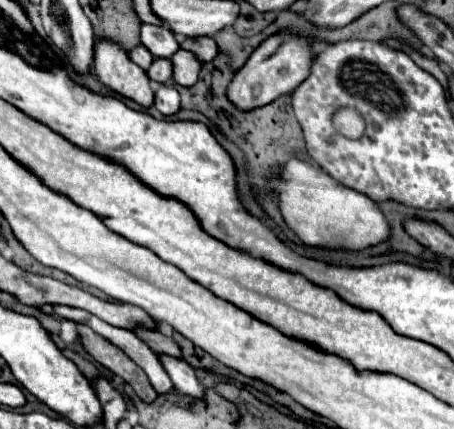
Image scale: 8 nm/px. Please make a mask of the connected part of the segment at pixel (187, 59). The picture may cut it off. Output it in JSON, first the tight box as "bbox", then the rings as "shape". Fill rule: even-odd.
{"bbox":[172,49,202,87],"shape":[[[178,49],[172,57],[172,63],[174,63],[174,81],[178,85],[184,85],[184,87],[190,87],[198,81],[198,73],[202,69],[202,61],[196,59],[194,53],[186,51],[186,49]]]}

